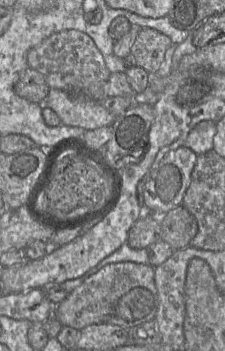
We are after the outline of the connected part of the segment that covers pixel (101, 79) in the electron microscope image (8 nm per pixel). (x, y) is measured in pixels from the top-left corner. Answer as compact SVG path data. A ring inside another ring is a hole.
M78 30L56 32L29 50L28 67L42 73L49 88L63 90L69 94L85 96L102 102L106 97L105 85L111 72L93 39Z

